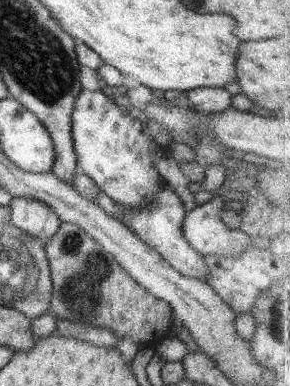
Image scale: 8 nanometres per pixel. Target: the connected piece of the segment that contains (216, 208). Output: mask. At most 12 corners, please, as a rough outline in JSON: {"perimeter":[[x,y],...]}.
{"perimeter":[[214,196],[183,221],[202,255],[236,257],[247,240],[221,220]]}

